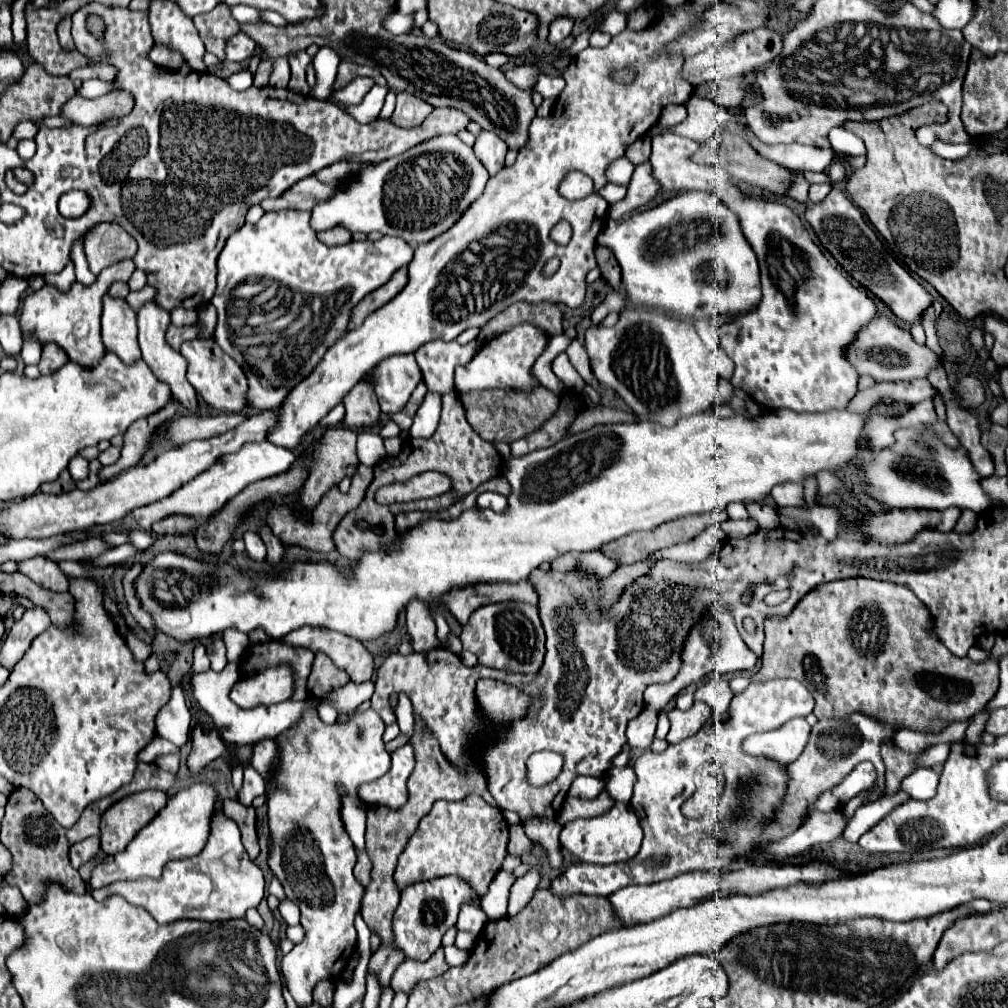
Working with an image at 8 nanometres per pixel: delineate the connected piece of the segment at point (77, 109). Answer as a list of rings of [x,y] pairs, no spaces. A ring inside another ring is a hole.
[[[125,90],[107,94],[97,100],[85,100],[81,96],[73,96],[65,104],[61,116],[67,116],[79,126],[101,126],[111,118],[121,118],[131,114],[133,106],[135,106],[135,100]]]

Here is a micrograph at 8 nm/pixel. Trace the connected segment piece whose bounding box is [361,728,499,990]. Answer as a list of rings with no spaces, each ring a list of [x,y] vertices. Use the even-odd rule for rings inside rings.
[[[417,728],[415,732],[415,738],[411,740],[413,748],[415,748],[415,758],[417,758],[417,766],[415,766],[415,772],[411,774],[407,786],[409,786],[409,800],[405,806],[401,806],[399,810],[391,810],[391,808],[385,808],[385,806],[373,806],[369,812],[367,812],[367,832],[365,832],[365,842],[367,842],[367,854],[373,862],[373,870],[371,870],[371,882],[369,886],[365,888],[365,894],[363,894],[363,900],[361,900],[361,916],[363,920],[367,922],[367,926],[371,930],[375,930],[381,938],[383,938],[383,946],[371,956],[369,964],[371,964],[371,972],[369,972],[369,966],[367,966],[367,974],[373,974],[377,976],[379,980],[379,986],[381,990],[391,982],[391,974],[397,970],[397,966],[403,962],[403,954],[399,950],[395,950],[391,946],[391,940],[393,940],[393,934],[391,934],[391,918],[393,918],[393,912],[395,912],[395,906],[399,904],[399,888],[395,886],[395,880],[393,880],[393,872],[395,872],[395,866],[397,866],[397,858],[399,854],[405,850],[409,838],[413,836],[413,832],[417,830],[419,826],[419,820],[423,816],[429,814],[429,810],[433,808],[433,804],[437,800],[463,800],[467,798],[469,794],[477,794],[481,796],[487,804],[493,804],[495,808],[499,808],[499,804],[495,802],[495,798],[491,798],[491,794],[487,794],[487,776],[483,774],[483,766],[479,764],[479,752],[483,746],[487,746],[495,734],[489,734],[489,732],[497,732],[497,730],[491,730],[491,728],[485,728],[481,732],[481,736],[475,736],[465,748],[465,756],[471,758],[471,762],[467,764],[467,772],[461,772],[457,770],[445,754],[441,754],[441,748],[439,744],[427,734],[427,732],[421,732]]]

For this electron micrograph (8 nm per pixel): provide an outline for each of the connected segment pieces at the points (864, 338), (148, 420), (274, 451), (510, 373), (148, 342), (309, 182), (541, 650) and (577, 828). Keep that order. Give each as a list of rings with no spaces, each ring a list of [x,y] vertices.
[[[875,318],[857,334],[857,342],[847,346],[847,360],[855,366],[859,376],[871,376],[875,382],[899,382],[913,378],[927,378],[927,372],[939,362],[927,346],[913,342],[909,330],[897,326],[889,318]]]
[[[171,398],[159,412],[145,416],[129,426],[129,430],[123,434],[123,448],[121,448],[121,458],[111,466],[101,468],[99,471],[100,483],[107,482],[123,470],[139,464],[145,452],[149,449],[149,438],[155,432],[155,428],[161,422],[173,420],[179,404]]]
[[[271,442],[245,444],[239,452],[219,458],[205,474],[195,476],[191,482],[187,482],[185,486],[181,486],[179,490],[175,490],[167,498],[133,510],[135,519],[142,529],[151,532],[153,522],[157,522],[159,518],[167,518],[171,514],[185,514],[185,516],[193,516],[193,518],[209,518],[213,512],[221,510],[225,506],[225,502],[229,498],[233,498],[235,494],[239,494],[245,486],[249,486],[251,482],[257,482],[257,480],[271,478],[271,476],[287,472],[293,462],[295,462],[295,456],[293,456],[291,450],[275,446]]]
[[[525,322],[519,326],[513,326],[511,330],[483,344],[469,364],[459,366],[455,370],[455,390],[457,392],[489,390],[489,388],[529,390],[531,388],[531,366],[543,354],[547,344],[549,344],[549,336],[539,326],[525,324]]]
[[[145,302],[139,310],[137,310],[137,326],[139,326],[139,348],[141,348],[141,354],[143,354],[143,360],[147,362],[147,366],[153,370],[153,374],[167,382],[169,388],[171,388],[171,394],[173,398],[185,406],[187,410],[195,412],[197,410],[197,392],[195,388],[189,384],[189,380],[185,378],[185,372],[187,372],[187,360],[171,350],[171,346],[167,344],[165,340],[165,332],[167,328],[171,326],[171,316],[167,310],[163,310],[161,306],[155,306],[155,302]]]
[[[307,176],[295,186],[291,186],[287,192],[283,192],[275,200],[261,202],[261,208],[265,212],[277,212],[277,210],[311,210],[317,202],[327,200],[335,192],[335,186],[321,184],[315,176]]]
[[[499,602],[483,606],[471,614],[461,632],[463,650],[473,652],[483,666],[499,668],[505,672],[539,672],[545,656],[545,632],[535,606],[525,602]]]
[[[615,802],[611,810],[595,818],[579,818],[563,826],[561,830],[561,846],[579,862],[587,864],[615,864],[633,858],[639,852],[643,840],[643,830],[639,818],[631,804]]]

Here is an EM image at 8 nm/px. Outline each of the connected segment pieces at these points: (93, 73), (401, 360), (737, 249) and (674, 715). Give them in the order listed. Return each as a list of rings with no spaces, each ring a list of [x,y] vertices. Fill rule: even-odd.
[[[91,64],[87,68],[81,70],[73,70],[69,74],[71,80],[89,80],[89,78],[97,78],[97,80],[105,80],[105,82],[113,82],[117,76],[117,68],[109,66],[109,64]]]
[[[397,354],[375,366],[371,378],[375,380],[381,412],[395,414],[403,410],[411,392],[421,382],[421,370],[413,354]]]
[[[685,192],[677,198],[659,204],[657,208],[633,214],[623,222],[609,220],[605,228],[599,232],[597,242],[613,250],[621,266],[621,280],[627,300],[635,306],[671,312],[671,316],[677,316],[681,320],[685,318],[709,320],[715,314],[753,310],[761,300],[757,256],[751,250],[747,238],[743,238],[735,214],[731,214],[731,210],[727,210],[723,200],[715,198],[715,194]]]
[[[695,702],[689,710],[681,712],[677,708],[669,710],[669,722],[671,722],[671,730],[669,730],[669,744],[677,744],[685,738],[689,738],[691,734],[697,734],[697,730],[703,726],[703,722],[707,722],[711,714],[711,708],[705,702]]]

